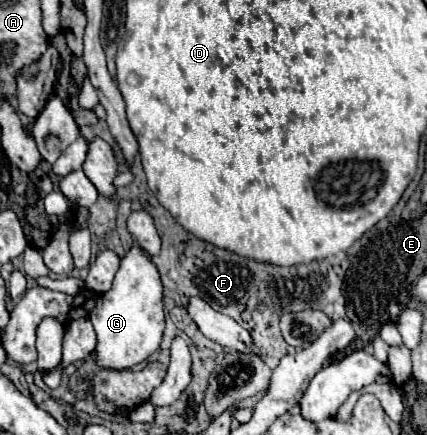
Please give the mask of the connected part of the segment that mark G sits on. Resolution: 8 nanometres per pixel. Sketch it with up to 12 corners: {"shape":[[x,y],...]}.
{"shape":[[133,246],[89,312],[95,362],[129,370],[159,350],[163,284]]}

